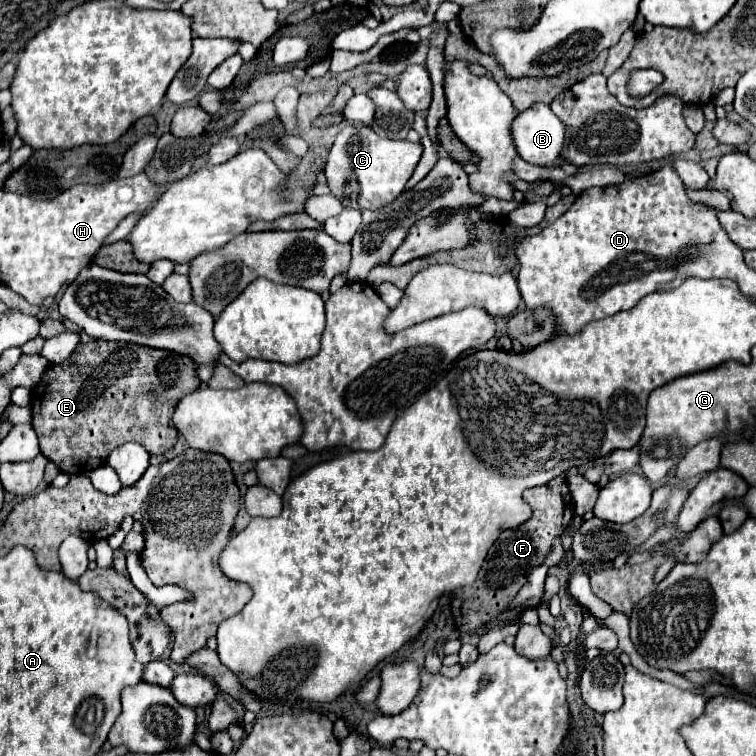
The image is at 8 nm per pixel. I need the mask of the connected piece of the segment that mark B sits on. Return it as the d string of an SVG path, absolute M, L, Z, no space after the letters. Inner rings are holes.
M537 104L517 114L513 122L513 140L525 162L553 166L559 162L565 146L565 124L547 104Z

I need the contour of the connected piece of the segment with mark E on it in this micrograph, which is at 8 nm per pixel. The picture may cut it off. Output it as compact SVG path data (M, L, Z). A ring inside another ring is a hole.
M97 340L91 344L91 352L93 356L85 354L83 348L81 350L75 350L65 362L61 364L51 364L47 368L47 372L43 374L41 382L31 390L31 408L33 408L33 428L39 436L39 448L43 452L45 458L49 458L51 462L55 462L59 466L61 472L65 474L85 474L85 470L95 470L103 464L107 464L107 456L113 448L125 444L125 442L137 442L141 444L149 454L165 454L167 450L171 450L177 442L177 428L173 426L173 410L177 406L177 402L185 396L185 394L191 394L193 390L199 388L201 380L197 376L197 364L187 358L187 356L181 356L181 354L173 354L169 350L157 350L157 348L149 348L149 346L139 346L139 344L125 344L125 342L105 342L105 340ZM73 364L79 364L81 366L81 372L79 374L71 374L71 366Z

